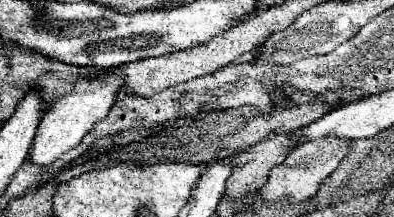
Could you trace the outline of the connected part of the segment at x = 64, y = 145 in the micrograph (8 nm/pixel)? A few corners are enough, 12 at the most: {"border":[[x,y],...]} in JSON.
{"border":[[123,79],[79,81],[37,127],[31,163],[47,171],[109,113]]}

